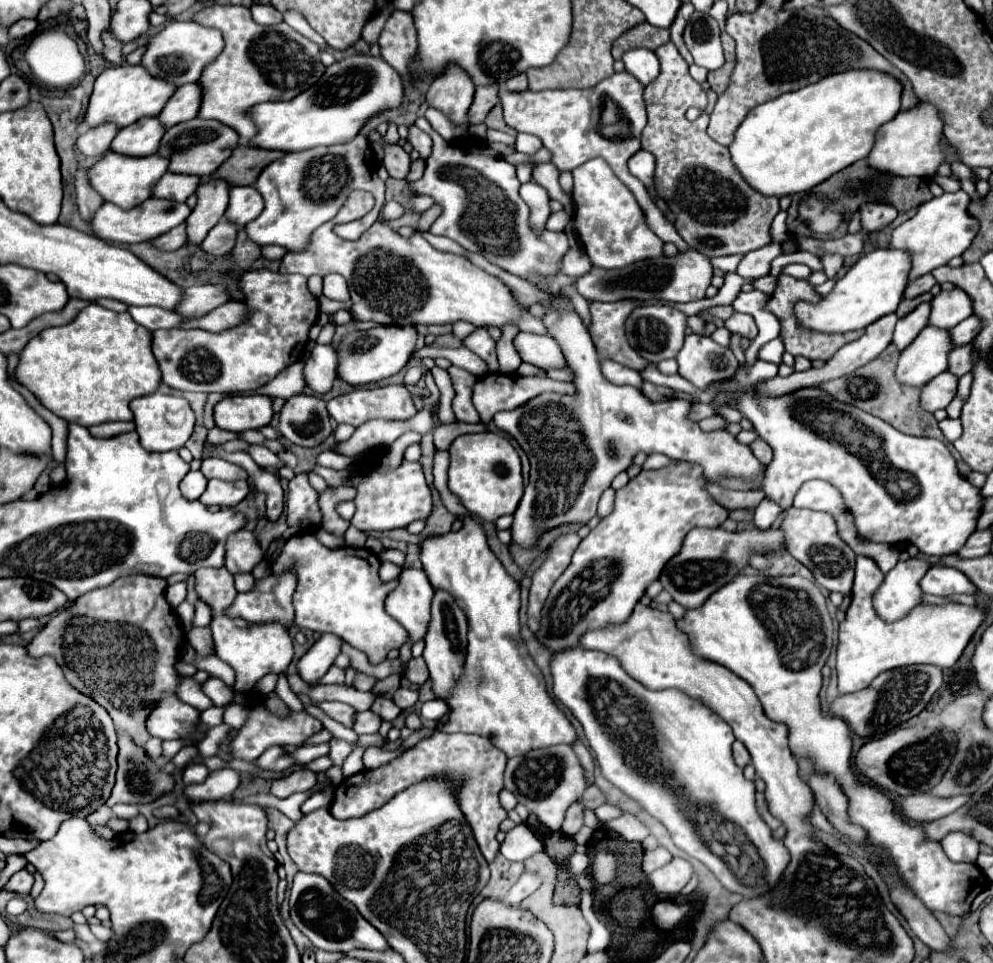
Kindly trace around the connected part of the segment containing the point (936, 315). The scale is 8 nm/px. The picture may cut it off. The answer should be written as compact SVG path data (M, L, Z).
M952 289L952 291L940 291L932 301L930 301L930 317L928 325L934 325L938 329L952 329L960 321L972 315L972 303L970 297L962 289Z

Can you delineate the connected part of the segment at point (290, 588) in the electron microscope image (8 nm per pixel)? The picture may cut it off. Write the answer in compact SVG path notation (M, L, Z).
M284 571L280 575L270 575L260 581L256 581L254 589L248 593L238 593L234 605L226 611L230 617L242 617L246 621L278 621L282 625L290 625L294 619L294 607L292 607L292 595L296 591L296 573Z

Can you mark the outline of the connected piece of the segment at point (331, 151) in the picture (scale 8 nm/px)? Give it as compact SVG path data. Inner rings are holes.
M356 135L352 141L342 145L314 147L302 153L286 153L278 161L270 163L254 183L254 187L264 197L264 211L254 221L250 221L250 225L246 225L248 237L258 245L282 245L288 251L302 251L308 245L314 229L338 213L348 193L354 189L364 189L374 193L374 209L362 219L336 225L336 233L342 239L356 241L372 223L376 223L384 205L384 181L376 175L376 169L378 163L368 139L364 163L364 135Z

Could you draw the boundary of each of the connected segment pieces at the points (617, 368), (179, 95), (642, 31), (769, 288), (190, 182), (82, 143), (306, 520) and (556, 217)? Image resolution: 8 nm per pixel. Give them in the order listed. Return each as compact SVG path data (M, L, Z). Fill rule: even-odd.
M600 359L602 365L602 375L616 385L632 385L632 387L640 387L642 385L642 377L638 371L634 369L626 369L624 365L610 361L610 359Z
M196 83L178 87L174 91L174 95L168 99L168 103L164 105L164 109L160 111L158 121L168 129L182 121L194 119L200 109L200 97L202 97L202 93L198 89L200 87Z
M640 23L640 25L628 29L624 35L620 35L614 41L612 55L614 55L614 59L620 59L628 49L634 49L634 47L658 49L660 45L664 45L668 41L668 37L670 37L668 29L660 29L650 23Z
M766 275L766 277L760 277L760 279L754 281L754 288L766 293L767 295L771 295L775 290L775 287L776 277L772 277L772 275Z
M164 173L152 189L154 197L170 199L170 201L186 201L198 187L200 177L192 175L178 175L178 173Z
M100 125L96 129L88 129L78 137L76 149L86 157L100 157L108 151L108 145L116 133L118 129L114 125Z
M300 473L290 481L286 505L288 505L288 525L290 527L302 525L302 531L308 531L320 525L322 513L318 509L318 491L310 487L306 473ZM308 525L316 525L316 527L308 527Z
M560 211L560 213L552 213L550 215L550 219L548 219L548 223L546 223L546 229L552 229L552 231L562 231L564 227L566 227L566 223L570 221L570 217L564 213L564 211Z

